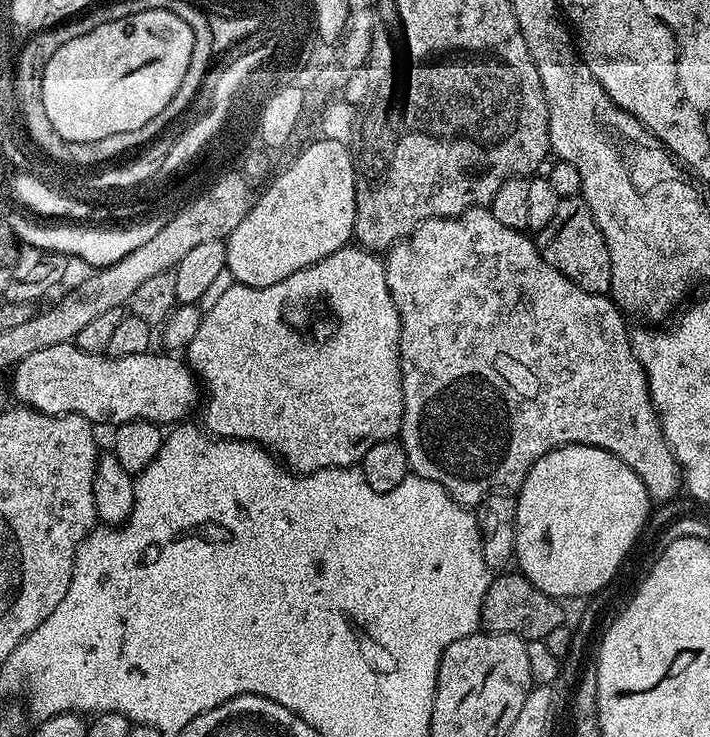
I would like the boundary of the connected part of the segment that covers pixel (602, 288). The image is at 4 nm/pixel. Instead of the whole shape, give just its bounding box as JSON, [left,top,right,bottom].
[534,196,611,296]

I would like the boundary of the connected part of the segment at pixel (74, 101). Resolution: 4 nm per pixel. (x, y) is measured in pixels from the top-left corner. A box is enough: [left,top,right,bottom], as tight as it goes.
[42,7,195,144]

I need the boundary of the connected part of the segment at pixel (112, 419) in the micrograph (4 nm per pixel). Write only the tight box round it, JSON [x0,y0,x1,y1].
[10,342,202,426]

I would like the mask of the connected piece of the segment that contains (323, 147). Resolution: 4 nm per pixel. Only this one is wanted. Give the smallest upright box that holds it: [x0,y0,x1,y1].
[226,138,356,286]

